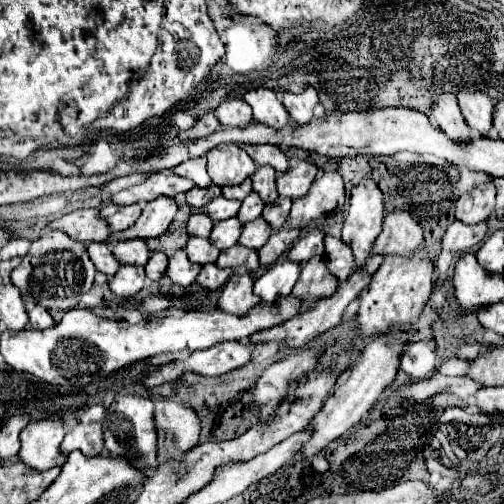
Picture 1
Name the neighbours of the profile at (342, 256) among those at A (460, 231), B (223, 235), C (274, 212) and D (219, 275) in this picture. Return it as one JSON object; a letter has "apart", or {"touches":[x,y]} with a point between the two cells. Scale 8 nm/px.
{"A":"apart","B":"apart","C":"apart","D":"apart"}

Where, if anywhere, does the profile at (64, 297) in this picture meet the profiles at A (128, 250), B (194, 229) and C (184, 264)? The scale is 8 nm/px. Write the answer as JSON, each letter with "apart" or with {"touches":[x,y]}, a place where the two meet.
{"A":"apart","B":"apart","C":"apart"}

